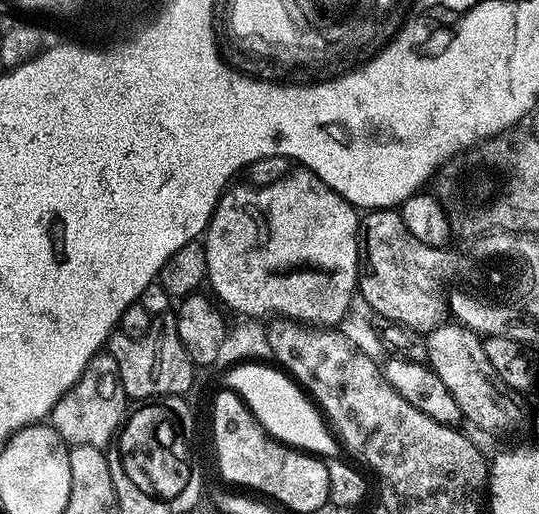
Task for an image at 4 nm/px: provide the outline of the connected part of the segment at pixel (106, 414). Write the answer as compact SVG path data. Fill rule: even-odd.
M98 353L86 364L73 388L53 406L51 425L61 439L74 447L91 445L105 449L112 443L126 414L127 396L121 387L117 362L111 354Z

